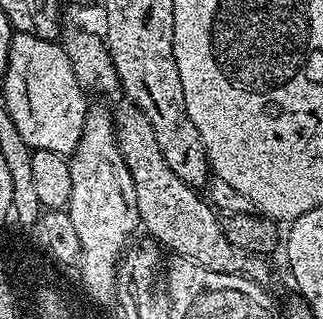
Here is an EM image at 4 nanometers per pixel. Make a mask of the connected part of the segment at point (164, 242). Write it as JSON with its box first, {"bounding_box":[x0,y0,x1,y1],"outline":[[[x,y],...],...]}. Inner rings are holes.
{"bounding_box":[115,105,273,285],"outline":[[[125,105],[121,112],[116,112],[115,126],[119,153],[123,153],[123,161],[131,173],[141,227],[149,230],[146,231],[148,238],[161,244],[166,252],[173,251],[169,253],[176,258],[195,261],[195,265],[203,265],[203,269],[242,275],[244,279],[269,285],[273,279],[270,260],[263,255],[252,255],[243,249],[235,249],[235,245],[227,241],[227,233],[223,233],[218,212],[202,196],[200,199],[197,196],[200,194],[194,188],[179,181],[179,177],[171,173],[171,165],[163,161],[159,141],[155,141],[155,129],[151,129],[151,121],[147,121],[144,113],[138,107]]]}

